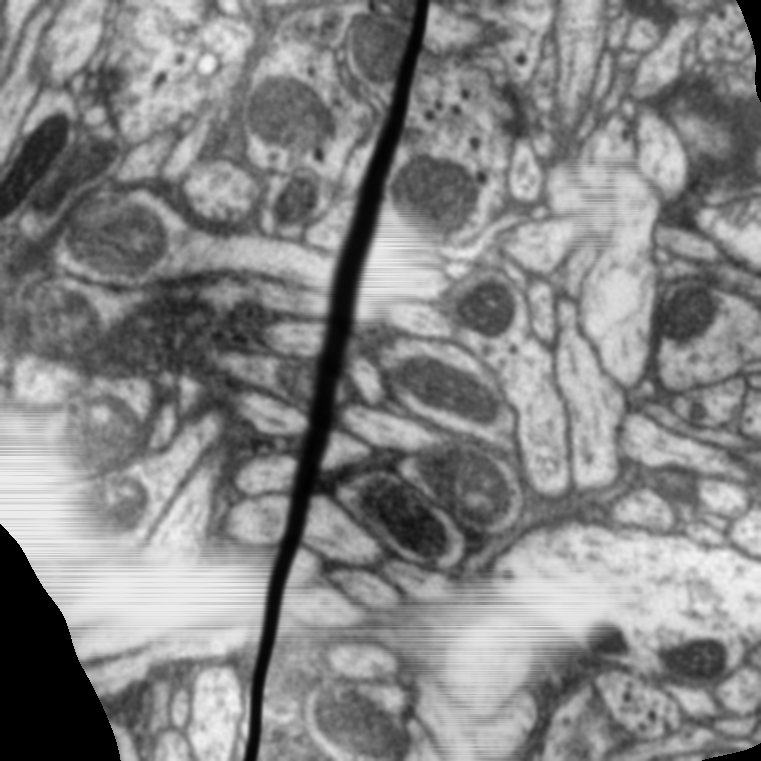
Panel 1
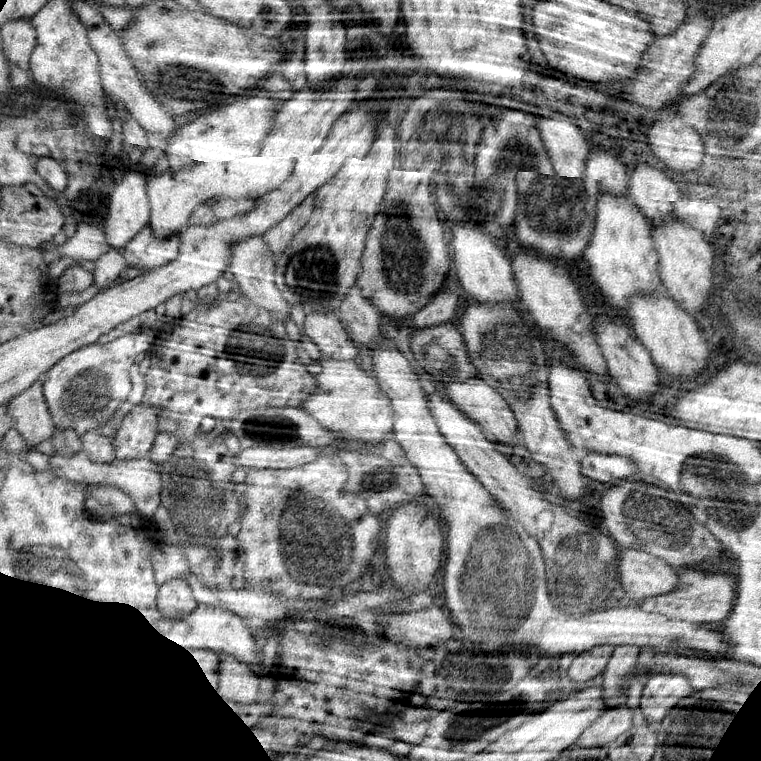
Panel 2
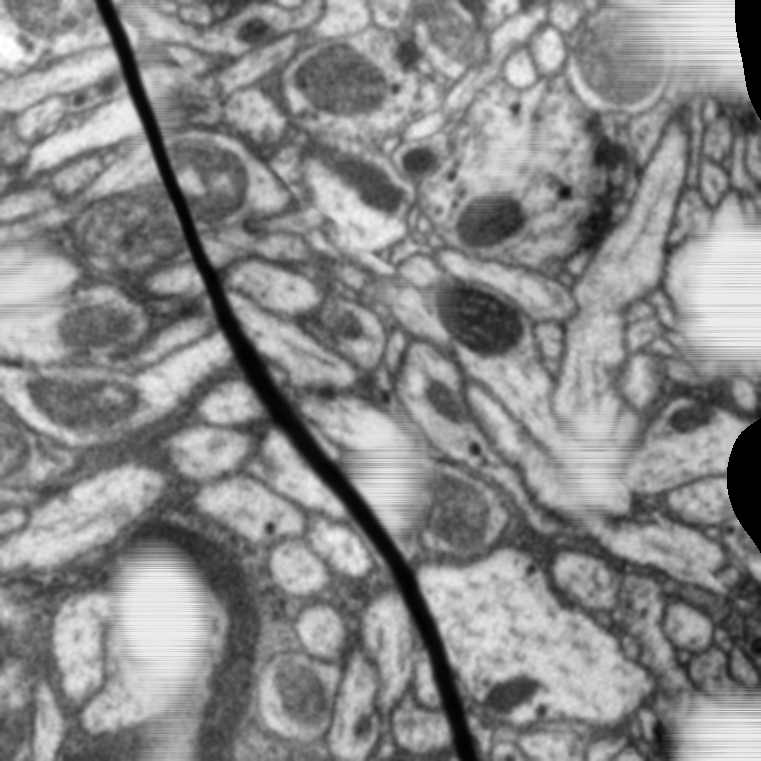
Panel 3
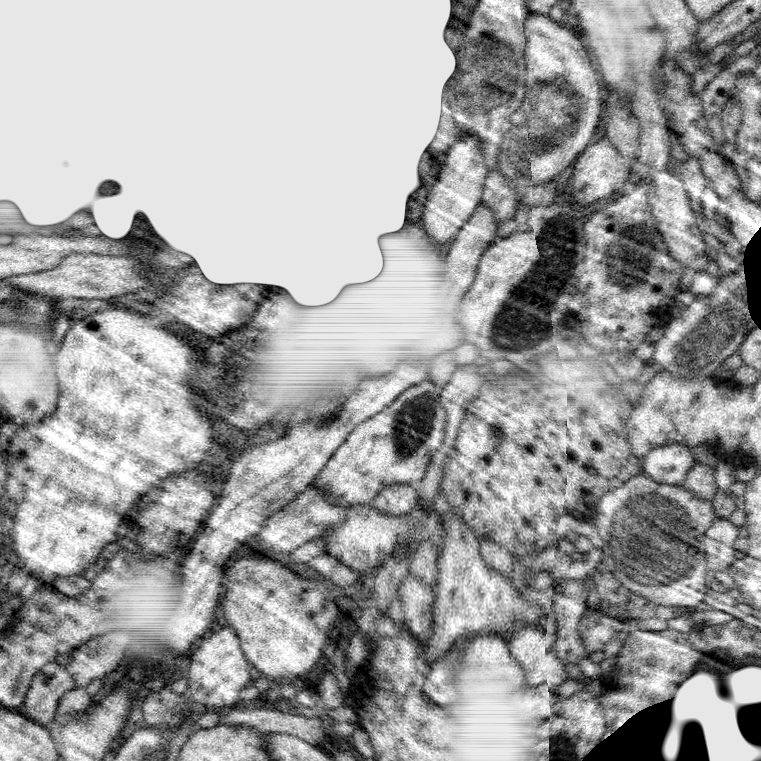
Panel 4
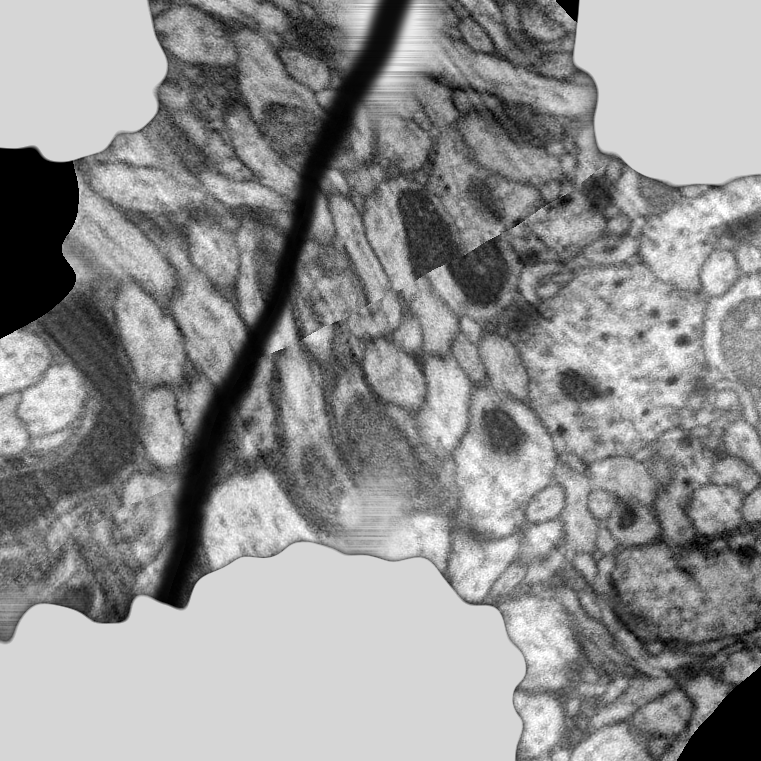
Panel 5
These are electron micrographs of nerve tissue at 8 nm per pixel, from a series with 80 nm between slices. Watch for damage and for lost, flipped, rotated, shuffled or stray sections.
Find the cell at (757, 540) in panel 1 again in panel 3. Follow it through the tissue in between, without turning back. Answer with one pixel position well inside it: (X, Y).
(710, 669)

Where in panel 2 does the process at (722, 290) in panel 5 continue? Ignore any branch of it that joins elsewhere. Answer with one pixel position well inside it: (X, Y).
(134, 437)

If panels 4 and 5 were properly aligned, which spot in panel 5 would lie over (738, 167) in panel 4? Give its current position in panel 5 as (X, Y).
(508, 64)

